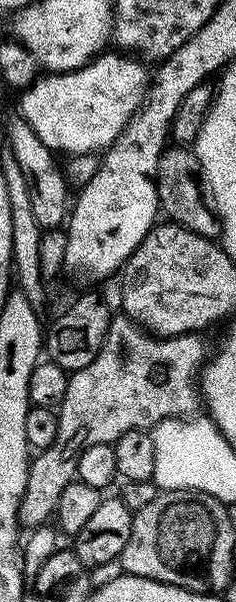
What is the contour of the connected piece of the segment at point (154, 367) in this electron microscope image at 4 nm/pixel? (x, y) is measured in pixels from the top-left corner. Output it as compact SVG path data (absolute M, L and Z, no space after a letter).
M125 317L111 318L108 333L102 347L96 353L92 365L73 372L68 381L68 393L56 410L58 413L58 432L56 441L48 449L37 452L30 460L30 472L26 488L20 501L18 522L23 528L33 529L43 526L46 519L55 514L60 501L60 493L75 482L78 474L78 458L88 445L113 445L124 433L139 429L152 429L160 421L190 417L200 407L200 365L208 359L208 350L197 334L155 337L138 324Z

